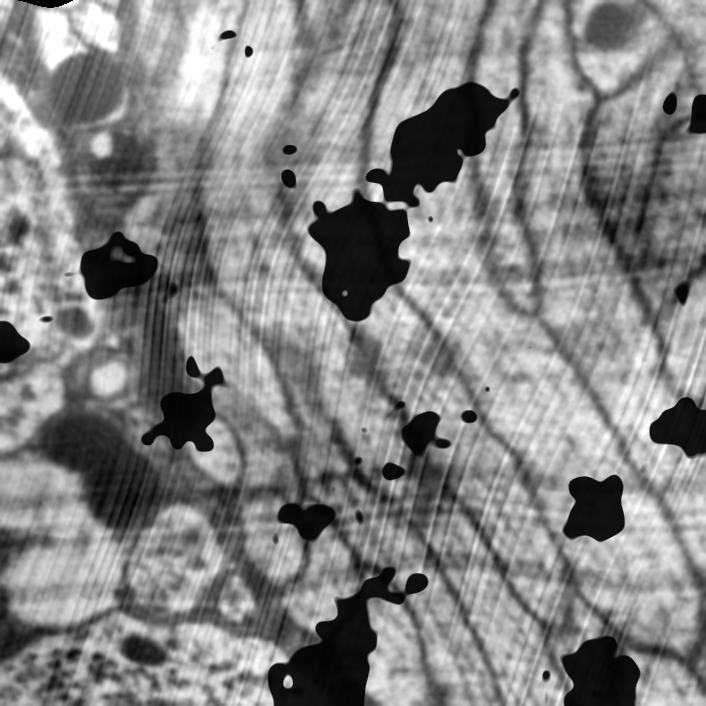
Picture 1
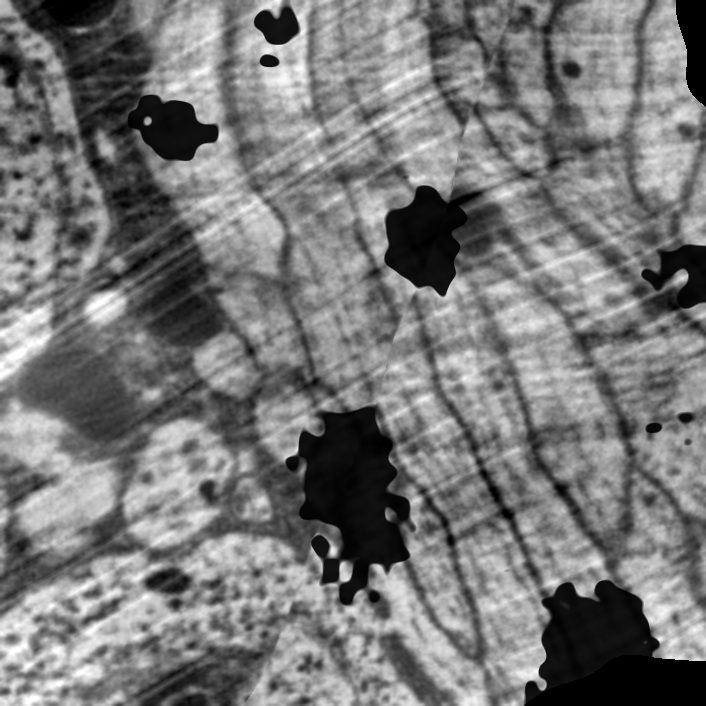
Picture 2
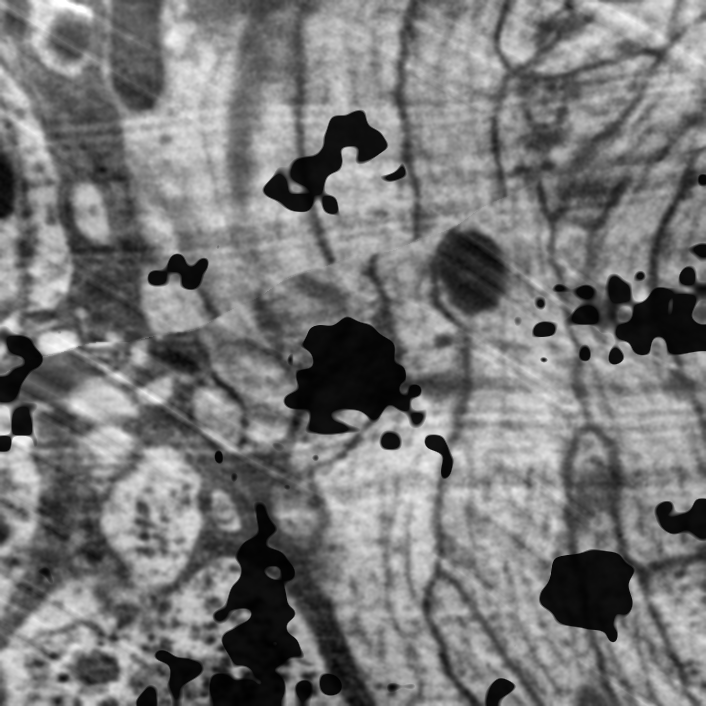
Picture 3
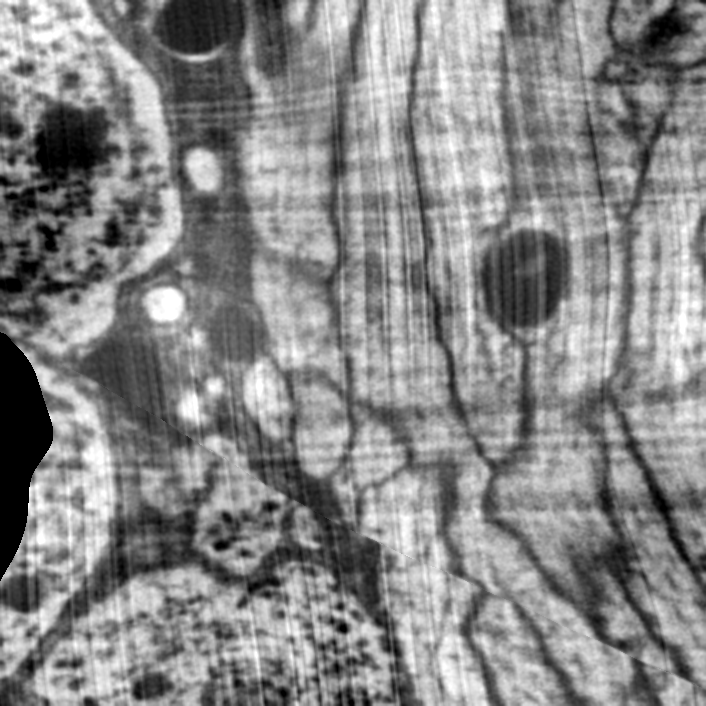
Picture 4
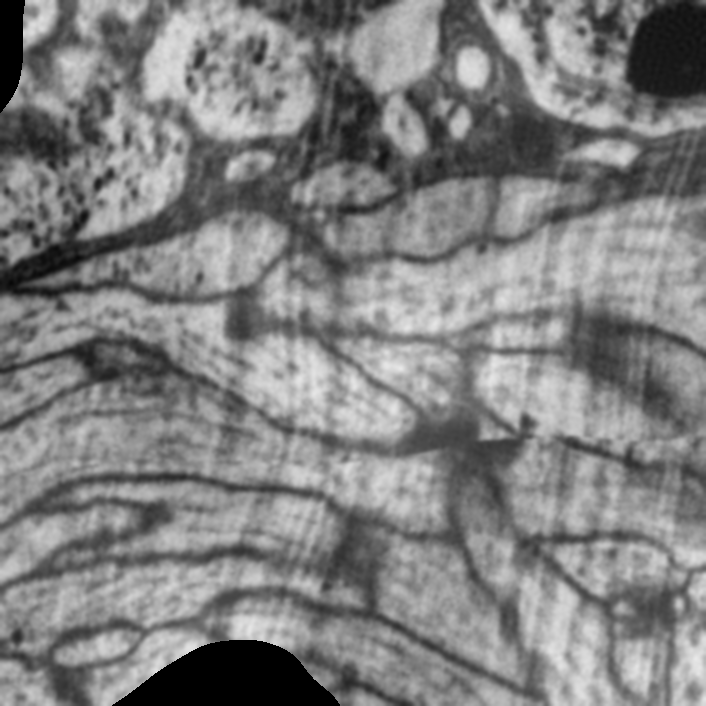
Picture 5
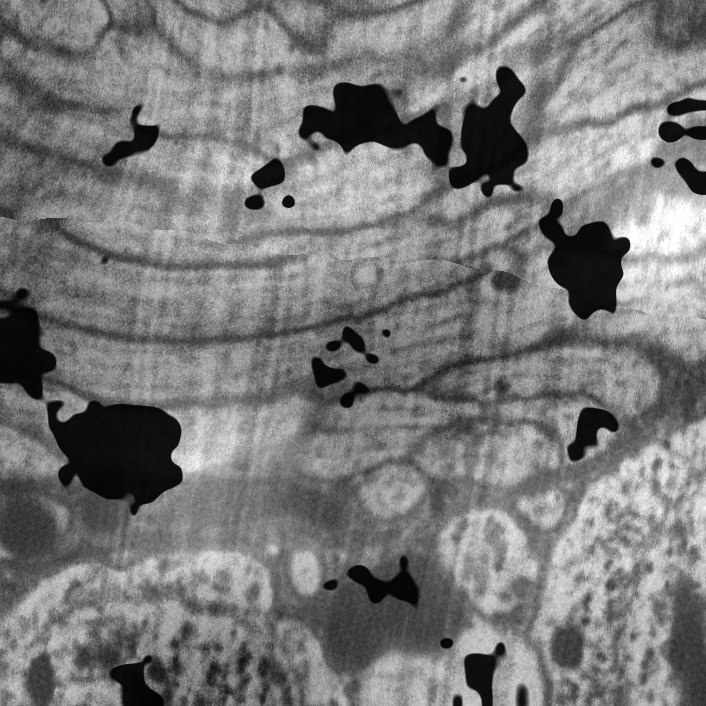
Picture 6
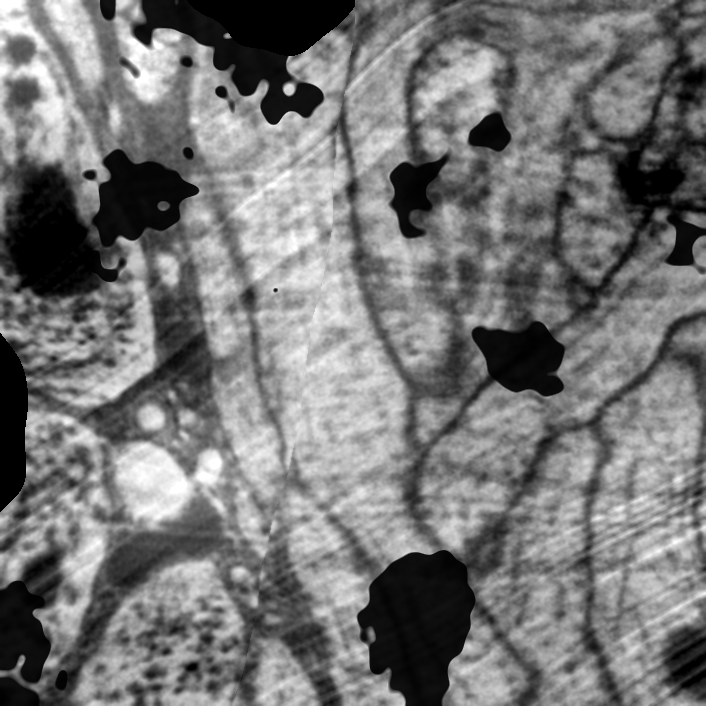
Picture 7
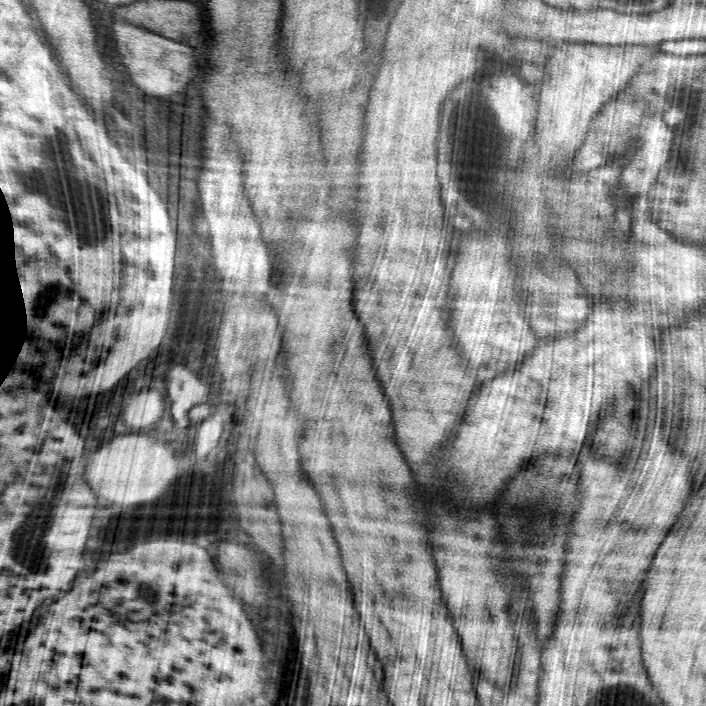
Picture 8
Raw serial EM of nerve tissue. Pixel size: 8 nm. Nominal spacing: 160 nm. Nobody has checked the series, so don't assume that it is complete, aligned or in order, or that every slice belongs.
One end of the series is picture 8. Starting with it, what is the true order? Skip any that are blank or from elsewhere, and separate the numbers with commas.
8, 7, 5, 3, 4, 2, 1, 6

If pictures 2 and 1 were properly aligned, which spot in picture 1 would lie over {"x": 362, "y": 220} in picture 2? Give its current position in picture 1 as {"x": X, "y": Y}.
{"x": 335, "y": 320}

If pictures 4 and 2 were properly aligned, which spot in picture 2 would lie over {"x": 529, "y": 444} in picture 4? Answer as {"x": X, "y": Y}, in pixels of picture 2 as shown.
{"x": 496, "y": 381}

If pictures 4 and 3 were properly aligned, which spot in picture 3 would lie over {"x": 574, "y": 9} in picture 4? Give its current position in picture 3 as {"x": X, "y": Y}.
{"x": 470, "y": 36}

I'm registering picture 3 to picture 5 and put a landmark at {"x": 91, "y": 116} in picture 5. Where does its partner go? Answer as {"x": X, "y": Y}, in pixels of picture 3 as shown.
{"x": 202, "y": 681}

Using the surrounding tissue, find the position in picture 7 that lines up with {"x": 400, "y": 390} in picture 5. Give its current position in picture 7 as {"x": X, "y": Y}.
{"x": 465, "y": 406}

